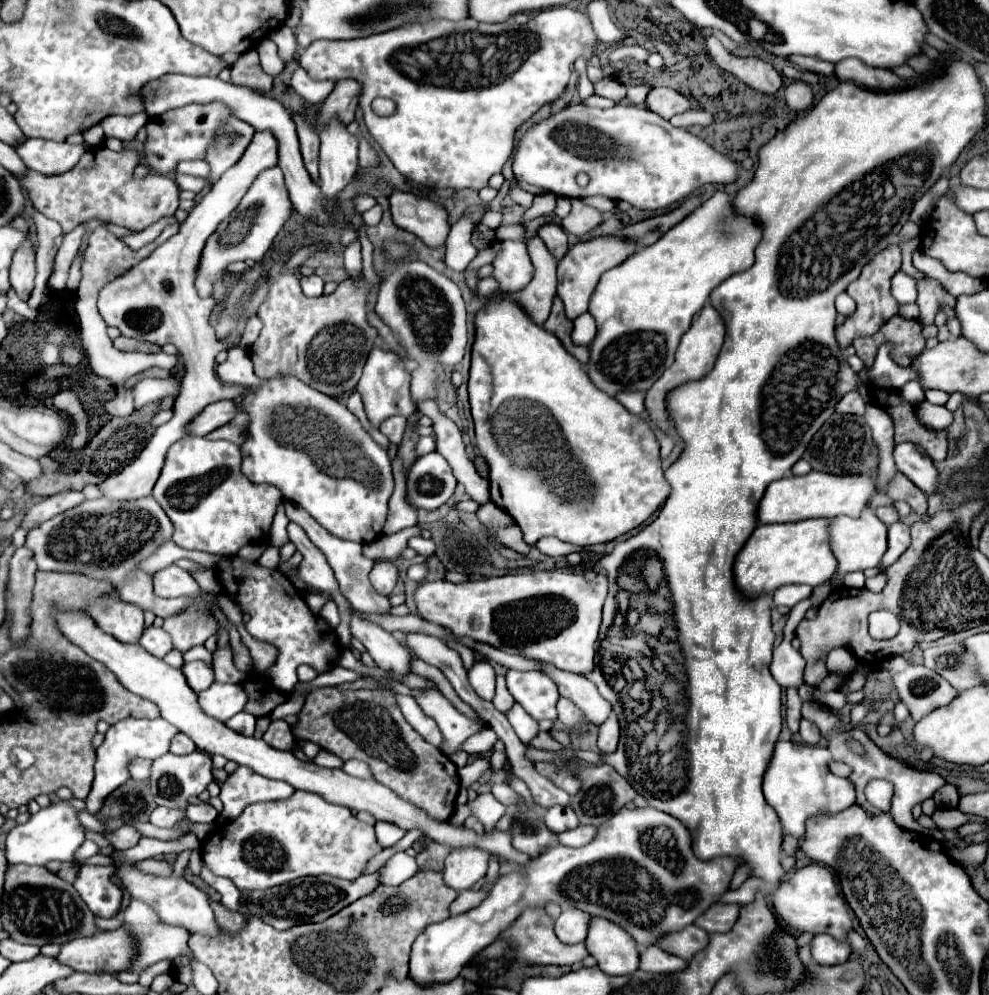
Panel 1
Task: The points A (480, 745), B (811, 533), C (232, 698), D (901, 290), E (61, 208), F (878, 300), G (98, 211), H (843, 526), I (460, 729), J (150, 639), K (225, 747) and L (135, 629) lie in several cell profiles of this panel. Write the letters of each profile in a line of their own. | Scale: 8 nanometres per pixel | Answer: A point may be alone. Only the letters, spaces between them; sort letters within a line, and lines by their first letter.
A
B
C
D
E G
F
H
I
J
K
L

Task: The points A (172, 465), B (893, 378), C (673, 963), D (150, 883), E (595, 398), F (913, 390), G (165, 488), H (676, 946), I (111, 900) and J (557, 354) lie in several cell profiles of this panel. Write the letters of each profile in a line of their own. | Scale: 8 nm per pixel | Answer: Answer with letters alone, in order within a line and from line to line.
A G
B
C
D
E J
F
H
I

